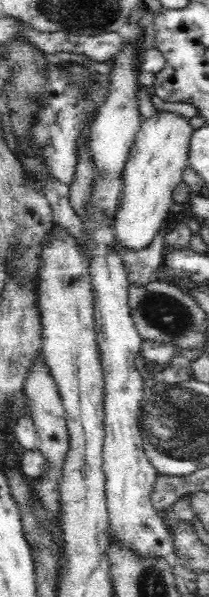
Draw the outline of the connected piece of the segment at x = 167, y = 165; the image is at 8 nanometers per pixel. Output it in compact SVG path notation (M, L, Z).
M166 111L156 113L156 117L148 121L144 119L140 126L125 161L125 204L117 216L117 228L114 229L115 239L128 251L147 249L164 227L173 204L174 191L183 181L193 131L188 119Z

